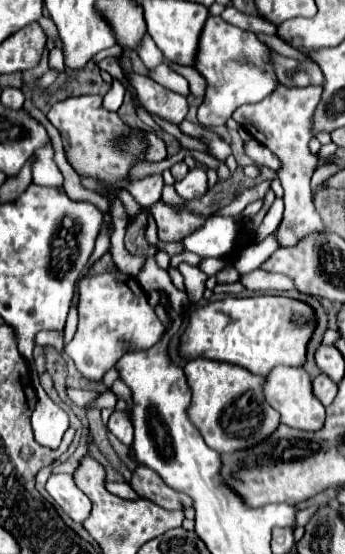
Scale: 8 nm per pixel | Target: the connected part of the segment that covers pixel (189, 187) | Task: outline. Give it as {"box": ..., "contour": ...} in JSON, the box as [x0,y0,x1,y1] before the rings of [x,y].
{"box":[175,168,207,200],"contour":[[[193,168],[189,170],[189,174],[175,182],[175,190],[177,194],[181,194],[183,200],[195,200],[201,198],[207,192],[207,176],[203,168]]]}

